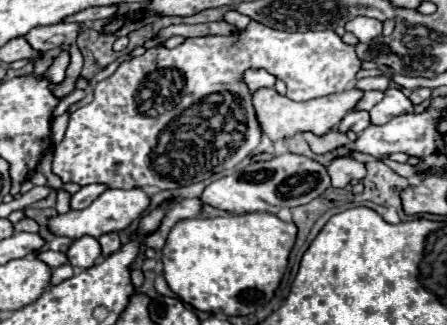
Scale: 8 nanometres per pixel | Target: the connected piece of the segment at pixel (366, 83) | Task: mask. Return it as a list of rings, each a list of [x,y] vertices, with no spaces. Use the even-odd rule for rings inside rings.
[[[386,68],[380,76],[372,76],[372,78],[362,78],[362,80],[358,80],[358,82],[356,82],[356,88],[364,90],[364,92],[366,92],[366,90],[386,90],[386,88],[390,86],[392,76],[394,76],[394,70]]]

